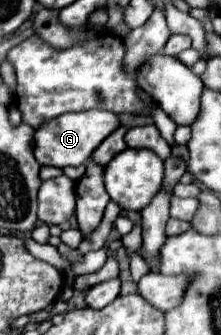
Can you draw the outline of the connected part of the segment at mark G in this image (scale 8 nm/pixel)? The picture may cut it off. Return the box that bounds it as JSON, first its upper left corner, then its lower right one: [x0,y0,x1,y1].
[34,109,120,167]

